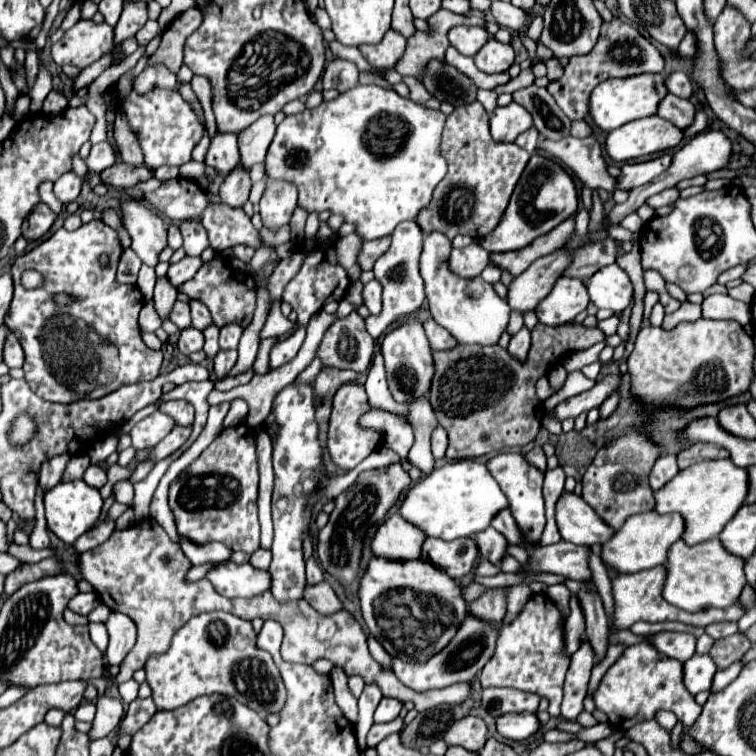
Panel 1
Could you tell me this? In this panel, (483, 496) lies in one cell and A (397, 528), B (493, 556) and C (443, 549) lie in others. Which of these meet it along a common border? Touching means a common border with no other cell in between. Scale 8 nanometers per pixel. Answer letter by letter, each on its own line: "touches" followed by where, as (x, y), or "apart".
A: touches (413, 523)
B: touches (482, 531)
C: touches (449, 540)

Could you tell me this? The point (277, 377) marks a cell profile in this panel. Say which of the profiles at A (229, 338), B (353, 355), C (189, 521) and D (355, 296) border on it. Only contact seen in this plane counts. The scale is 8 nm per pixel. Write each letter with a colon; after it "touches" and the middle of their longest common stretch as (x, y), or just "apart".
A: apart
B: touches (324, 334)
C: touches (250, 427)
D: touches (349, 303)

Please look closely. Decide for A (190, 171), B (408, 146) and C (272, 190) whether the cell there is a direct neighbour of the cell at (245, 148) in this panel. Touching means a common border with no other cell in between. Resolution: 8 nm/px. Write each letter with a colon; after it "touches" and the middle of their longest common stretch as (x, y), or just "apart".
A: apart
B: touches (269, 143)
C: apart

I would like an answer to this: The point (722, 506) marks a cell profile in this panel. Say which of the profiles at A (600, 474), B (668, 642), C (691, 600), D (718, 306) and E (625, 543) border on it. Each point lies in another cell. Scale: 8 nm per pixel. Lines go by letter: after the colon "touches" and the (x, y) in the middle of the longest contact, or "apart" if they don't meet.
A: touches (655, 499)
B: apart
C: touches (698, 543)
D: apart
E: touches (675, 512)

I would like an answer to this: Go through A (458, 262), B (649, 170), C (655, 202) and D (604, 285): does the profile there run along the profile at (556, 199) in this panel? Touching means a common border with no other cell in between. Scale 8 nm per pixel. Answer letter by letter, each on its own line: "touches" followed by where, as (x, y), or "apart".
A: touches (483, 247)
B: apart
C: apart
D: apart

